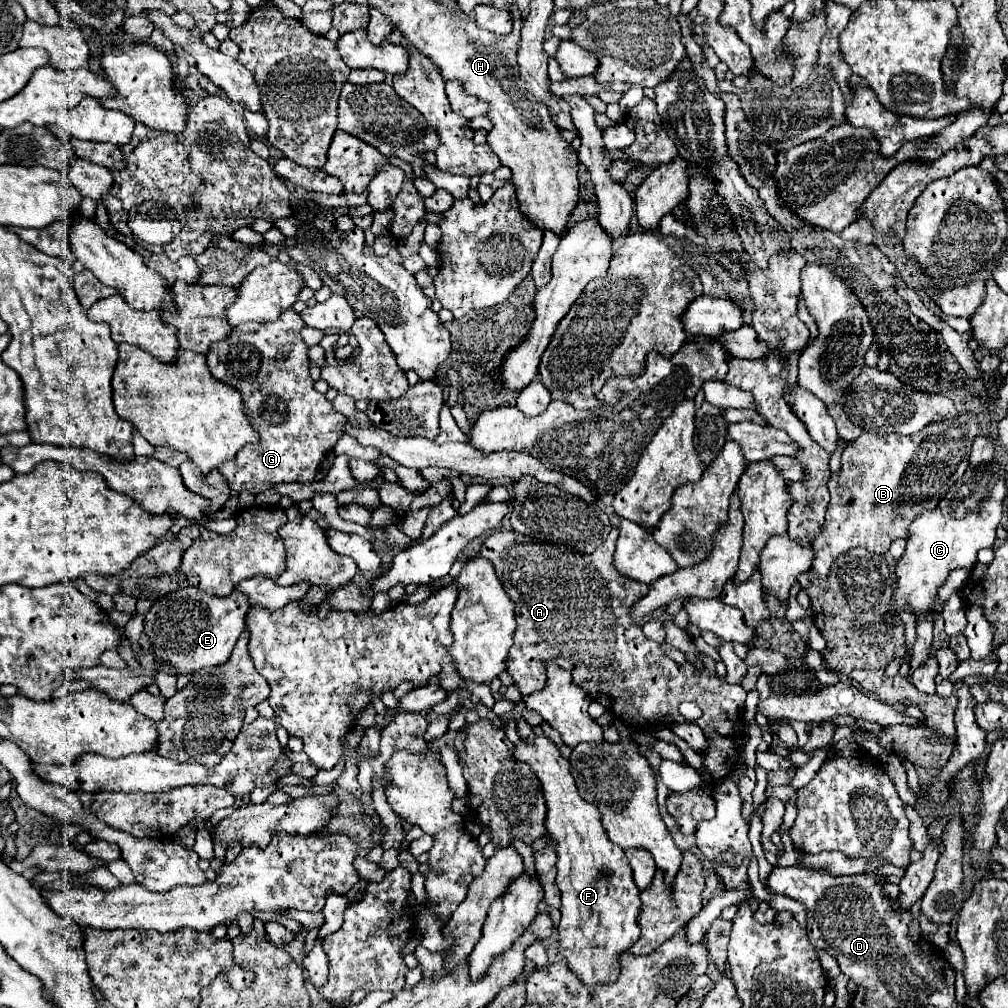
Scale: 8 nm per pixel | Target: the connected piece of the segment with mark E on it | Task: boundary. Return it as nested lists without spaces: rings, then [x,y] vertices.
[[[182,587],[162,599],[158,599],[144,619],[144,635],[148,637],[150,649],[158,659],[174,667],[176,675],[190,675],[206,665],[228,663],[236,639],[244,631],[244,617],[250,603],[234,591],[226,597],[206,595],[196,587]]]

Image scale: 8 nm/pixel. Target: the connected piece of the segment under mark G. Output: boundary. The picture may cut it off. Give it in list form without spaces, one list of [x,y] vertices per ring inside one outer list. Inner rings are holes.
[[[294,309],[282,311],[278,321],[268,323],[242,323],[232,329],[228,337],[222,341],[212,343],[206,359],[210,373],[220,379],[222,383],[228,383],[230,387],[236,387],[242,395],[244,413],[248,415],[248,421],[252,423],[254,431],[258,431],[260,441],[248,445],[248,451],[238,451],[236,457],[228,463],[222,463],[218,471],[228,481],[228,487],[236,493],[250,491],[260,493],[266,491],[272,483],[314,483],[318,467],[322,459],[334,449],[336,441],[344,435],[344,415],[334,411],[332,401],[326,399],[326,395],[318,393],[314,389],[314,379],[310,377],[310,359],[308,359],[308,345],[304,343],[300,331],[304,323],[300,315]]]

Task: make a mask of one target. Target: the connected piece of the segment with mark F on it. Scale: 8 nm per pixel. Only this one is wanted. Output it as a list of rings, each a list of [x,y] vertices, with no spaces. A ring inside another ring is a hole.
[[[542,733],[538,735],[536,745],[520,741],[514,745],[514,757],[532,767],[542,783],[548,807],[546,833],[556,845],[556,883],[562,891],[562,921],[558,925],[560,951],[582,983],[612,983],[618,977],[616,957],[640,937],[640,891],[632,879],[624,849],[608,839],[598,807],[580,797],[568,759],[562,757],[560,747],[552,739]]]

